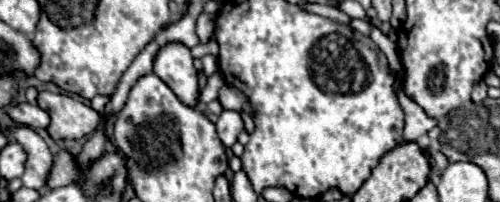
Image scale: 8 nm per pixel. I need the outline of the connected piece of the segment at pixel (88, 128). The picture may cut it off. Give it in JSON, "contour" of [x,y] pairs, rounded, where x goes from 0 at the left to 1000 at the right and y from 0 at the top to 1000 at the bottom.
{"contour":[[[84,450],[76,470],[76,520],[100,559],[104,609],[96,658],[108,688],[160,688],[184,668],[196,619],[204,619],[204,569],[196,550],[128,460]]]}

